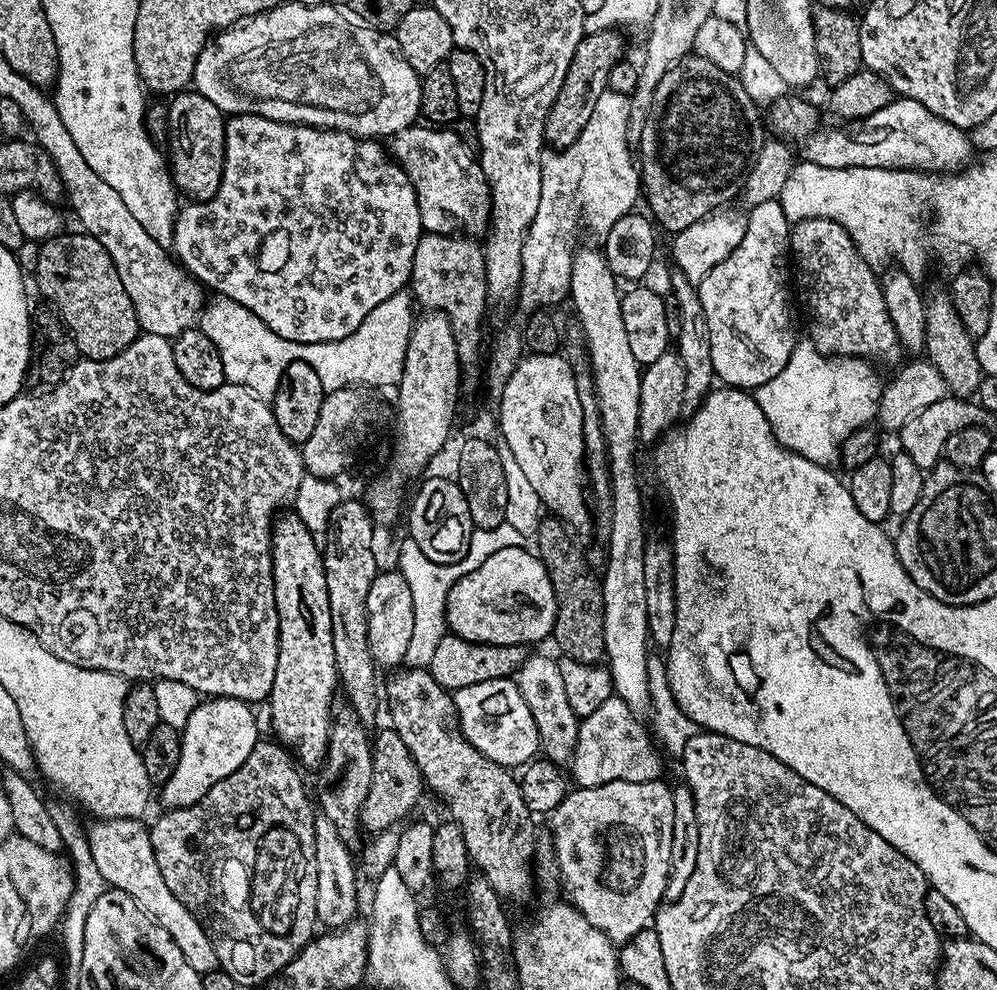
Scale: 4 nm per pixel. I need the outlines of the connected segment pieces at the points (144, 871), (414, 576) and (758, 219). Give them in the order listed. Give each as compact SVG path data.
M118 818L117 820L97 819L96 824L88 828L88 844L86 850L92 856L94 866L98 866L98 874L102 874L105 885L122 890L138 902L138 906L153 920L182 950L182 958L194 970L201 974L217 971L216 951L212 945L212 937L204 931L204 927L174 898L174 893L170 891L170 886L166 886L166 878L162 878L162 870L158 870L158 862L154 858L152 843L148 837L150 831L147 823L143 824L143 819L127 820Z
M502 523L493 528L478 528L468 539L468 549L464 551L464 557L461 560L453 564L439 564L430 562L430 558L426 558L426 554L422 554L422 550L418 550L418 542L414 542L411 538L404 538L400 544L398 570L406 578L406 586L410 586L410 599L414 601L414 634L410 637L410 646L404 655L404 659L409 665L426 666L430 662L438 642L442 642L442 638L446 634L444 611L454 582L458 582L466 574L470 574L475 568L482 566L482 562L486 562L486 558L490 558L490 554L498 554L498 550L507 548L522 548L525 547L525 544L525 536L518 534L518 530L514 530L514 526L509 524Z
M779 200L762 202L747 213L746 234L734 246L732 253L698 285L706 326L710 330L710 362L716 371L715 379L741 390L754 390L774 374L782 374L782 366L790 362L790 354L798 343L796 328L792 325L792 304L788 301L790 288L790 221Z

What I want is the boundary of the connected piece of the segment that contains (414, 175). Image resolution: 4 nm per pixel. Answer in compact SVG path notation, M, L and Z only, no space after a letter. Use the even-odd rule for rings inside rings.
M413 126L397 132L390 140L390 155L406 170L414 186L414 194L420 211L420 226L425 233L440 232L444 236L467 234L480 238L489 231L492 218L492 195L486 174L474 152L459 140L452 130L441 130L436 126Z

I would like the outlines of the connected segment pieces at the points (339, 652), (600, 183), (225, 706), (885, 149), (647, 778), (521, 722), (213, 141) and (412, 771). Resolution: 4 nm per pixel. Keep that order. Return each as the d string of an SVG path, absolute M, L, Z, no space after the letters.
M341 499L330 514L330 524L326 526L324 553L324 573L326 574L326 594L330 598L330 626L334 638L334 662L336 675L342 685L342 692L348 695L347 703L356 711L361 724L368 726L376 716L376 672L378 665L370 654L368 641L368 615L366 614L366 594L374 582L378 565L376 552L372 549L371 512L363 503Z
M611 90L602 93L594 106L594 114L590 114L590 122L586 122L586 130L578 134L578 138L569 146L559 150L548 150L540 157L542 170L542 194L538 194L538 212L534 214L534 222L530 222L530 230L526 242L522 246L522 278L518 293L518 305L524 314L536 309L547 309L569 295L572 286L572 257L578 247L576 231L580 223L584 223L592 232L603 234L618 222L627 212L637 207L636 199L642 196L640 169L634 159L634 148L628 139L628 115L630 114L629 97Z
M225 696L199 701L180 733L178 766L158 792L158 800L160 796L165 809L194 806L194 802L198 802L210 789L218 786L222 778L234 774L234 770L238 770L238 766L246 762L250 750L254 750L256 741L262 736L256 725L256 716L248 708L251 707L245 701Z
M784 96L769 105L768 124L775 135L791 143L800 143L798 154L805 163L827 169L906 169L944 174L968 167L974 156L965 129L947 124L942 118L930 114L922 102L908 97L894 98L882 110L874 111L865 119L838 124L836 128L822 126L820 112L814 105L804 100L788 99Z
M615 694L606 702L602 702L602 706L594 710L594 714L583 717L578 730L578 742L572 751L570 761L570 769L572 768L570 776L572 780L576 779L575 787L593 788L615 780L650 782L661 779L660 756L656 753L657 745L644 723L645 721L635 716L630 706L626 706L626 702L622 702Z
M515 679L491 680L478 682L478 686L459 688L454 694L455 714L460 732L483 754L486 759L498 762L509 770L519 769L529 763L540 752L538 726L534 726L534 714L530 714L530 706L526 706L526 698L518 690Z
M185 90L171 97L168 109L168 130L166 141L172 147L170 171L172 183L177 193L184 192L189 201L212 200L218 194L218 186L224 169L224 126L225 113L210 102L210 98L202 98L195 90Z
M384 726L371 741L372 745L372 781L370 792L366 794L360 807L360 826L365 833L375 834L389 831L420 800L422 781L418 766L413 762L410 750L402 738L390 726Z

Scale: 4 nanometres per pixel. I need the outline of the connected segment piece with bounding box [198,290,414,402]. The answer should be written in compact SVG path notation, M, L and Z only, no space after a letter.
M405 290L390 294L390 298L386 298L386 302L378 302L378 306L374 306L374 310L370 310L370 314L366 314L362 326L358 326L358 330L354 330L354 334L325 344L295 344L286 338L278 338L278 334L274 334L274 330L270 330L266 326L266 322L262 322L262 318L258 318L250 310L246 310L246 306L223 298L216 298L213 301L213 304L211 301L205 307L198 321L198 327L206 334L206 338L210 338L210 342L214 342L218 346L225 381L229 384L249 388L260 400L271 402L275 398L280 379L284 376L288 366L295 360L306 362L310 366L310 370L314 370L314 374L318 374L318 382L322 382L325 393L342 390L343 387L352 385L368 385L372 389L385 390L384 388L390 387L389 389L391 389L400 383L406 358L408 335L412 333L414 323L414 312L408 309L414 304L411 291Z

